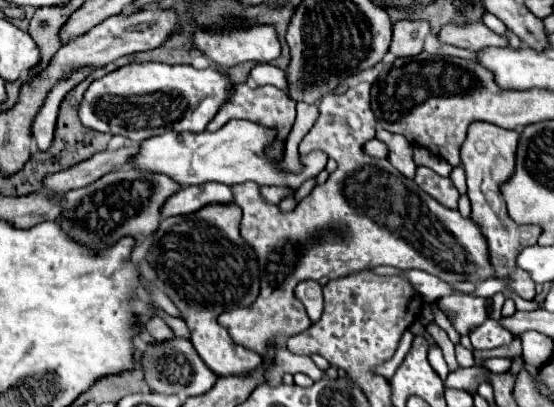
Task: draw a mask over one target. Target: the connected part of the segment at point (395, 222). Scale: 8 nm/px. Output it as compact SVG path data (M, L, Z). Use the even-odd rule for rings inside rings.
M360 82L356 88L348 88L344 94L328 94L318 104L320 116L312 130L300 142L300 154L306 152L326 152L330 158L338 162L338 168L328 176L322 186L316 186L292 212L280 212L274 204L262 200L258 192L258 184L242 182L232 186L234 202L244 210L244 218L240 224L242 238L254 248L258 266L260 266L260 294L256 302L248 308L236 308L224 312L218 322L228 328L232 340L242 344L262 356L266 360L266 344L270 340L278 340L278 352L274 352L274 364L266 368L266 384L278 386L282 384L282 376L286 372L296 374L304 372L314 382L324 376L324 372L312 362L309 356L292 354L286 348L286 340L292 334L304 332L312 322L306 314L306 308L294 296L294 286L300 280L320 280L322 276L336 278L352 272L360 272L366 268L374 268L378 264L394 266L402 270L424 270L428 274L438 276L446 284L456 282L484 282L494 276L494 268L490 268L490 252L486 248L486 236L482 236L482 228L474 224L472 218L462 218L458 210L448 210L438 204L432 196L426 196L414 180L402 176L388 160L374 160L374 176L372 176L372 158L362 152L362 144L372 140L376 134L376 118L370 110L370 84Z

